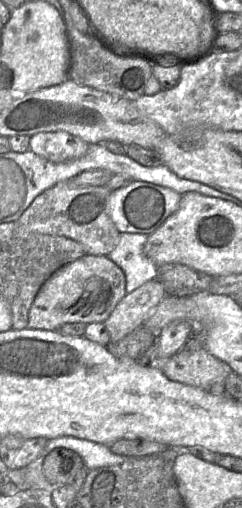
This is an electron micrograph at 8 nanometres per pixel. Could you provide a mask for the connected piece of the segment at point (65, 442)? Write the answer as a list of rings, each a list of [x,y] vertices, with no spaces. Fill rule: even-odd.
[[[57,437],[48,439],[48,452],[56,447],[70,449],[76,452],[89,470],[118,465],[128,457],[117,455],[110,451],[108,445],[82,440],[74,437]]]

